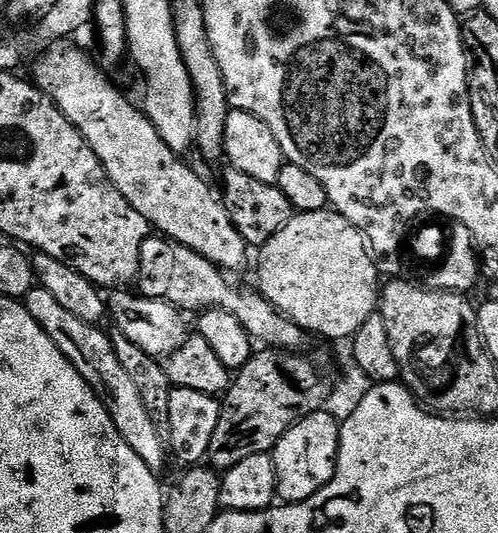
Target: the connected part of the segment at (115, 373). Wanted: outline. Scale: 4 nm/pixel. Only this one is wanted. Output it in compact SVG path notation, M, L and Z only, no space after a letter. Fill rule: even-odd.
M32 288L22 298L22 304L25 311L34 319L34 323L38 323L38 327L42 327L42 331L46 331L46 335L50 335L54 347L58 347L58 351L62 351L62 355L66 355L66 359L70 359L70 363L74 363L78 375L82 375L82 379L86 379L88 386L95 391L96 397L106 407L114 427L118 427L118 435L122 435L122 439L126 439L130 451L134 451L134 455L138 455L138 459L142 459L142 463L146 463L146 467L150 467L153 473L163 474L164 453L166 457L165 438L162 436L161 430L156 429L154 423L150 423L150 415L146 415L146 407L142 407L142 399L138 395L138 390L134 388L130 375L126 375L126 371L122 371L122 363L118 363L118 355L114 355L111 336L107 332L104 334L103 328L90 323L82 323L82 319L70 315L70 311L64 310L55 301L54 295L50 295L50 291L45 289Z

